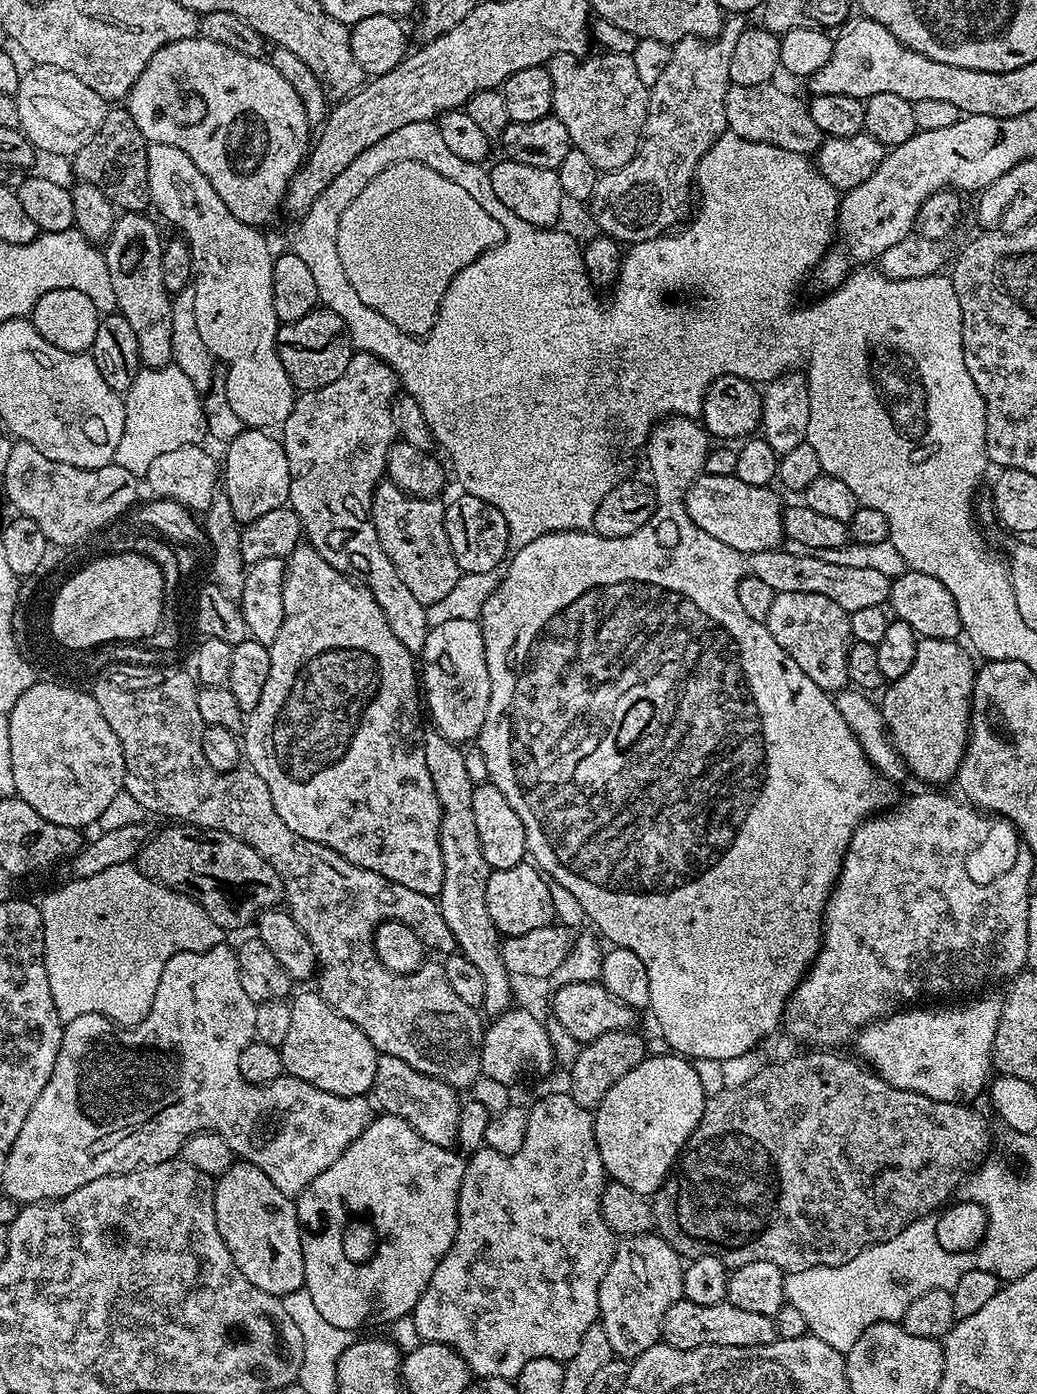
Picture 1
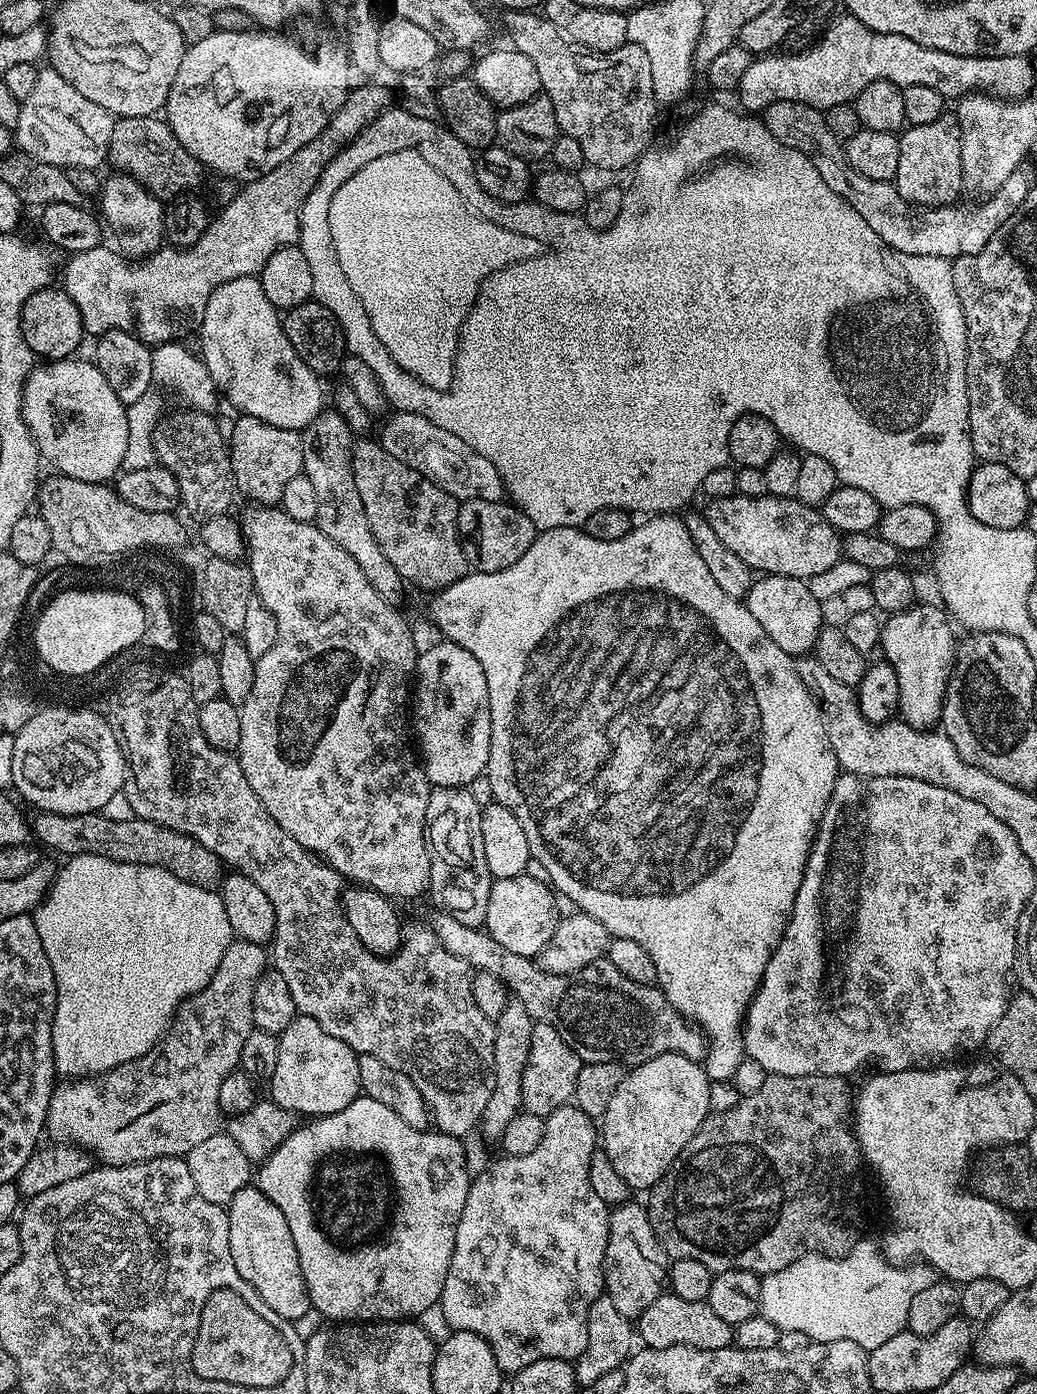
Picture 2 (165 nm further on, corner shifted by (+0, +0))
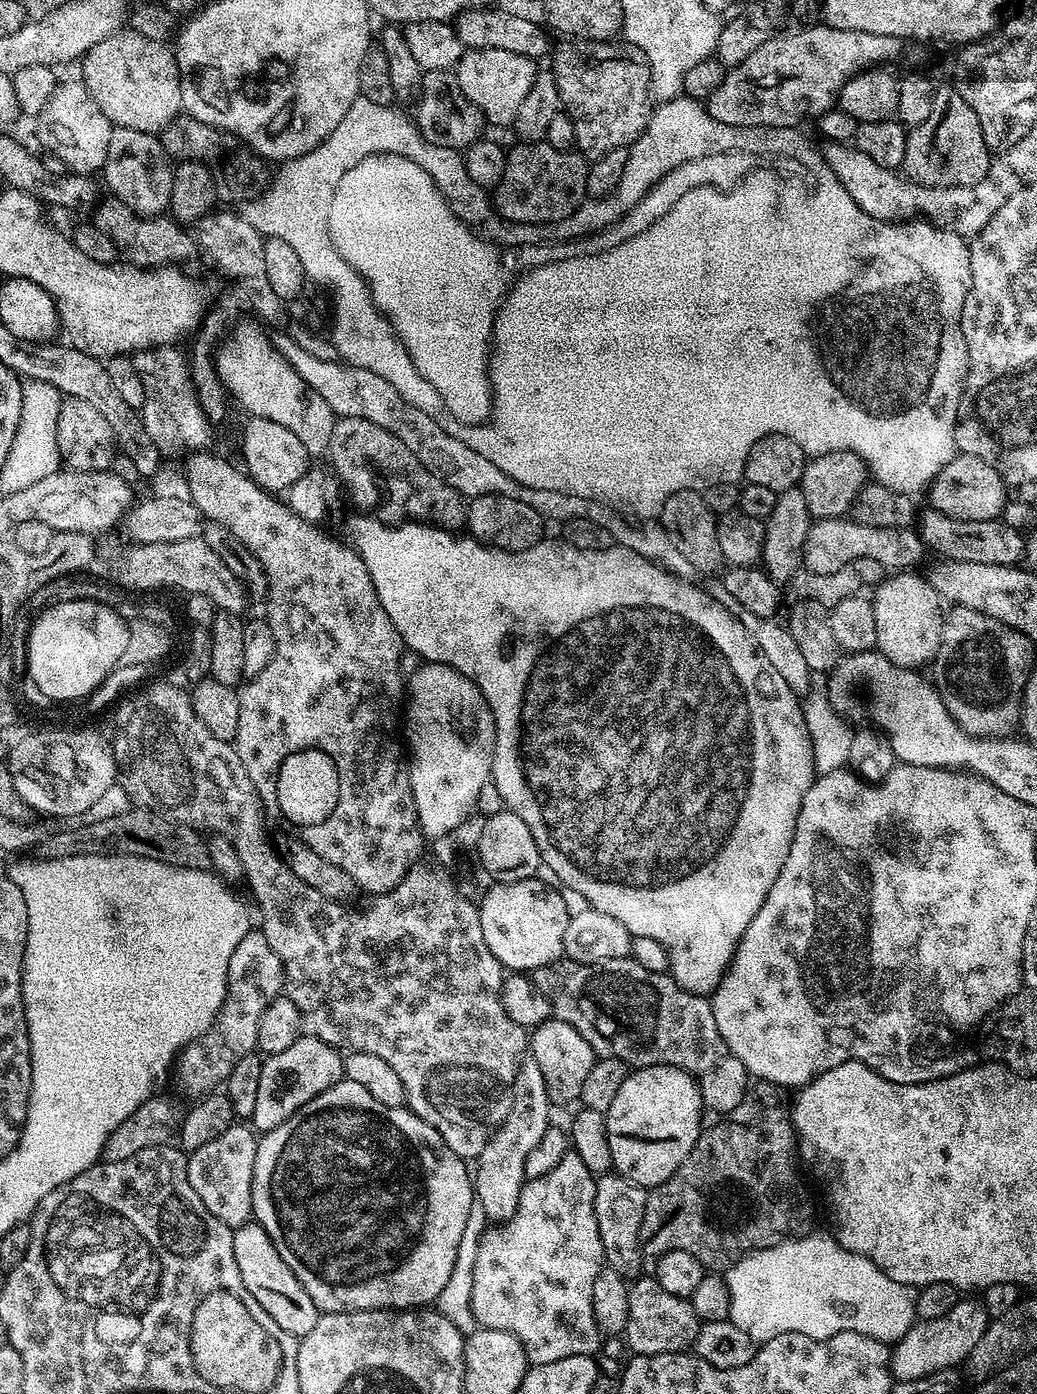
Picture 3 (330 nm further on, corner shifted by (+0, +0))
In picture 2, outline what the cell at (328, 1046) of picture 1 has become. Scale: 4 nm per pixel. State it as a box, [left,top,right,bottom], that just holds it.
[270,1014,361,1118]

